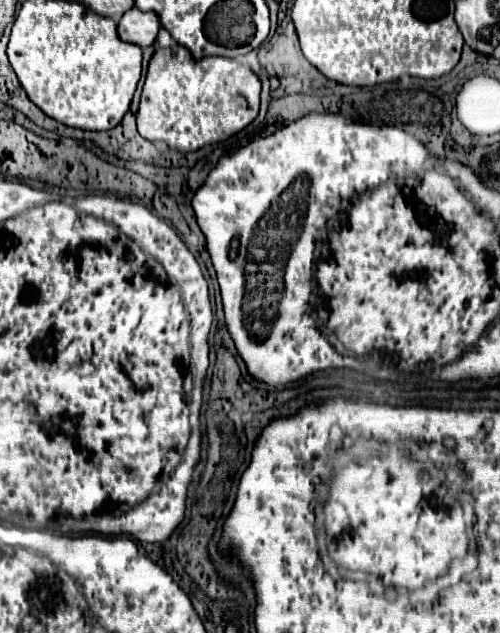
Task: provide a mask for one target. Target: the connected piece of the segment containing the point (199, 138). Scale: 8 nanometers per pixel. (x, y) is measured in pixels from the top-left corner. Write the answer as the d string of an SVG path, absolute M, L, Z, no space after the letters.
M179 43L153 53L137 111L137 131L147 141L165 141L177 151L197 151L245 129L259 113L259 77L235 59L193 59Z

